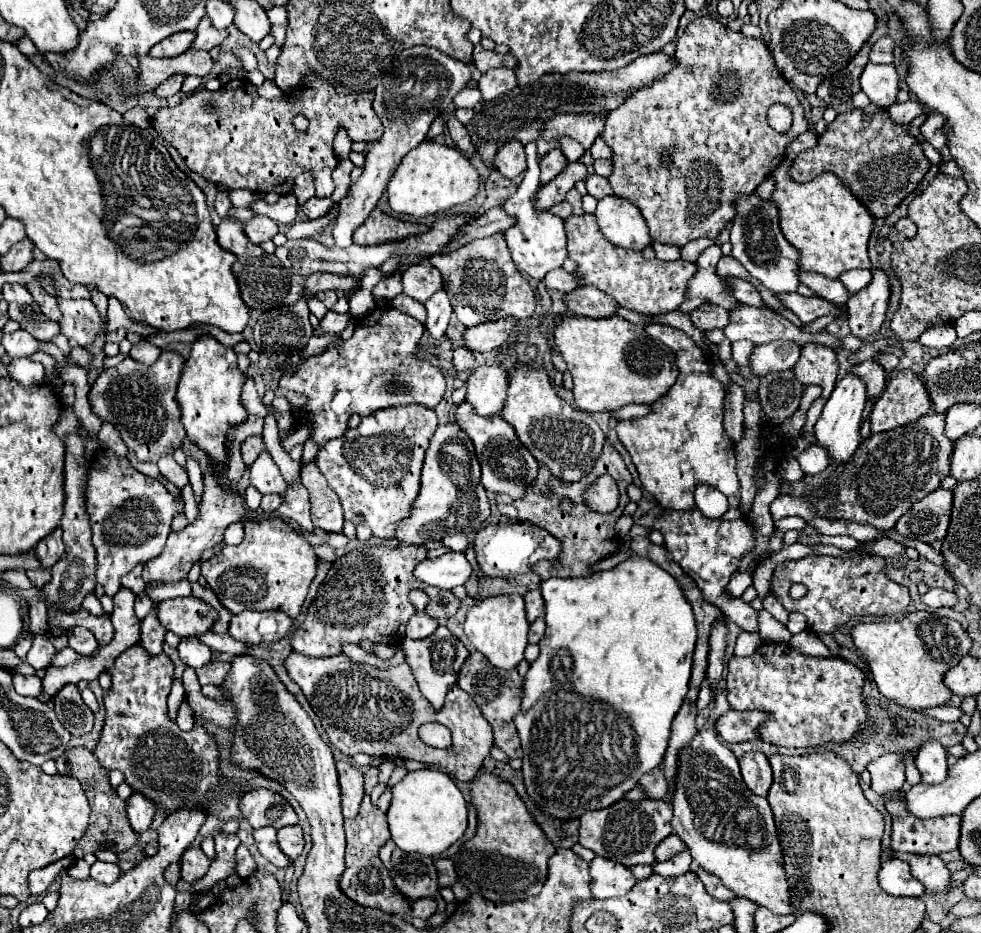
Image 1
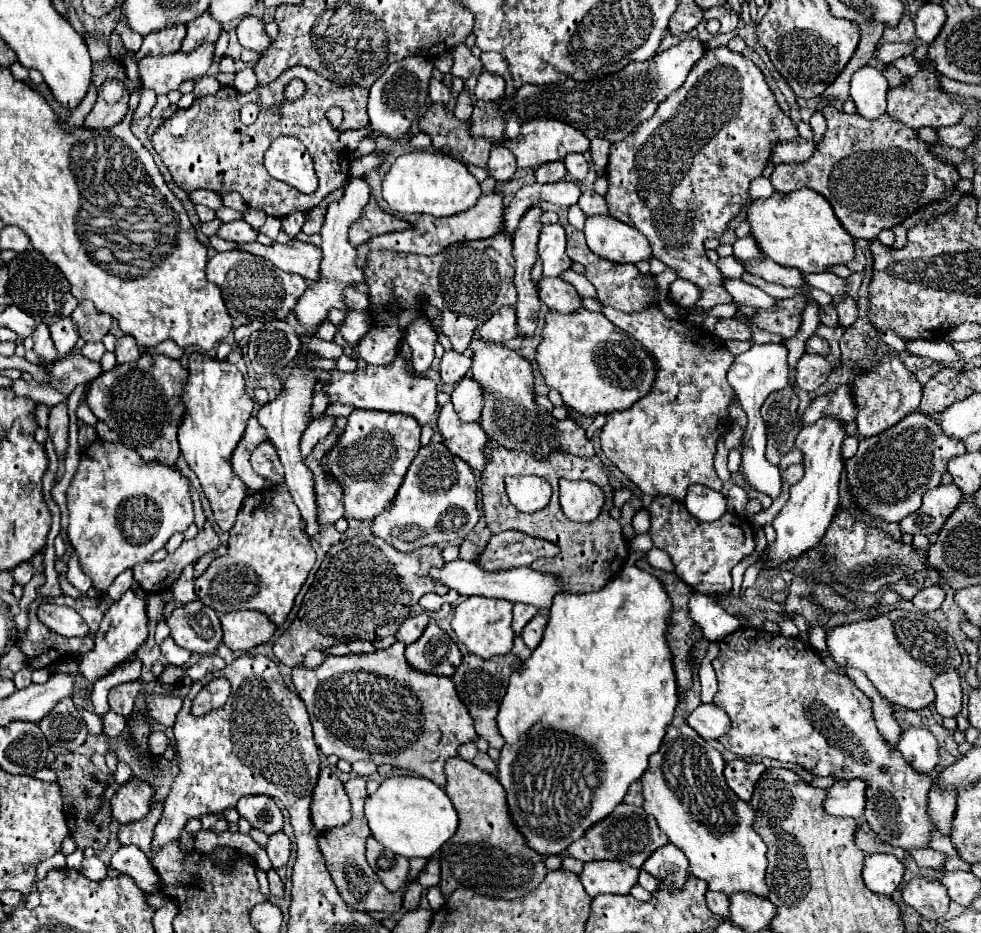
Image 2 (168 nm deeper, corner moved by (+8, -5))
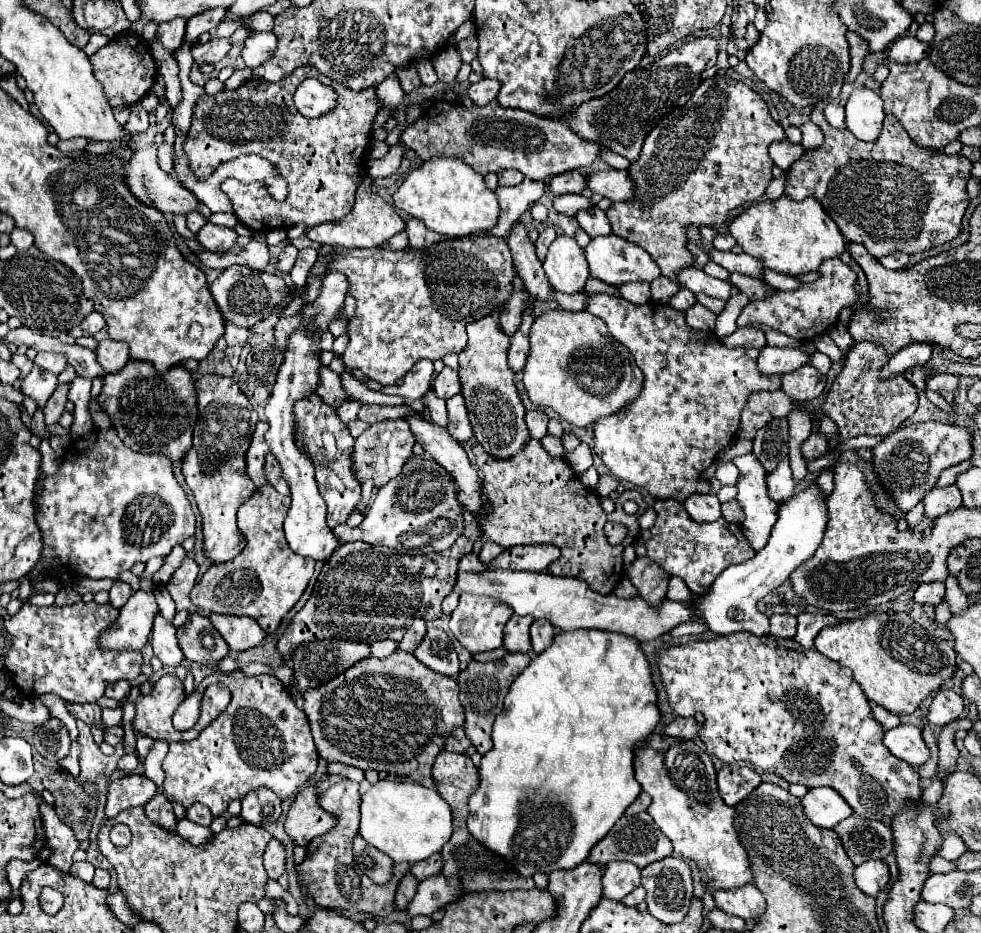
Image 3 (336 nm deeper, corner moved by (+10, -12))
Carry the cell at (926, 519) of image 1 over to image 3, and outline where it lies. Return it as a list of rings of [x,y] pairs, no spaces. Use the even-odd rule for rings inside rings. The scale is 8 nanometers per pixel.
[[[954,484],[946,488],[936,486],[924,496],[924,516],[930,520],[936,520],[938,516],[944,516],[960,506],[962,506],[962,496]]]

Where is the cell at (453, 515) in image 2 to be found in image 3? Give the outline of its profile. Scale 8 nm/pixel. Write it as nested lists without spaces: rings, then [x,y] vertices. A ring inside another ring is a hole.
[[[412,456],[402,468],[400,476],[390,480],[376,492],[372,506],[368,508],[360,526],[350,528],[346,524],[336,526],[332,532],[342,542],[368,542],[372,546],[388,546],[396,552],[416,556],[442,552],[450,548],[458,536],[464,534],[464,506],[458,502],[458,490],[454,478],[444,472],[434,458]]]

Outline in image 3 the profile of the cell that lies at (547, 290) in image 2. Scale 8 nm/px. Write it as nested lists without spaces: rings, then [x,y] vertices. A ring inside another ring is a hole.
[[[516,224],[506,242],[512,250],[518,276],[524,280],[526,292],[534,300],[554,300],[554,288],[548,284],[546,274],[542,272],[542,262],[538,260],[524,226]]]

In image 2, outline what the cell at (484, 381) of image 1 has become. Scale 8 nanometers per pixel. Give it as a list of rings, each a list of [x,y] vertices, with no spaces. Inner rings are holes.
[[[464,377],[464,381],[460,381],[452,391],[452,403],[462,421],[478,421],[482,409],[480,385],[470,377]]]

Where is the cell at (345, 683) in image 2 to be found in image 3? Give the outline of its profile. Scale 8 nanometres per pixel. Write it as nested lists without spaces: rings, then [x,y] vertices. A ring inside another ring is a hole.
[[[396,650],[380,660],[368,656],[326,684],[302,694],[318,756],[362,770],[384,770],[400,780],[436,788],[432,764],[454,728],[464,726],[458,684],[418,662],[410,652]]]

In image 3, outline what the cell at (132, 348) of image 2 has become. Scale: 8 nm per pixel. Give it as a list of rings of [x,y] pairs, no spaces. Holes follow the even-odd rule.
[[[104,340],[96,348],[96,356],[100,366],[106,372],[120,372],[128,362],[130,362],[130,352],[126,344],[116,342],[116,340]]]

